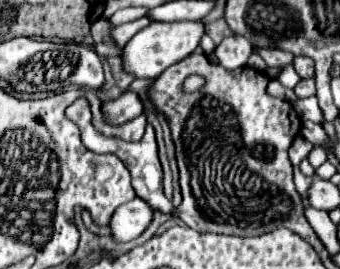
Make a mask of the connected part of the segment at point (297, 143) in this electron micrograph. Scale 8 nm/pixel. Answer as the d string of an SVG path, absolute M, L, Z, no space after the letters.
M296 138L294 142L292 142L292 146L290 146L290 162L294 164L294 166L298 166L304 158L306 158L306 150L304 150L304 140L302 138Z

